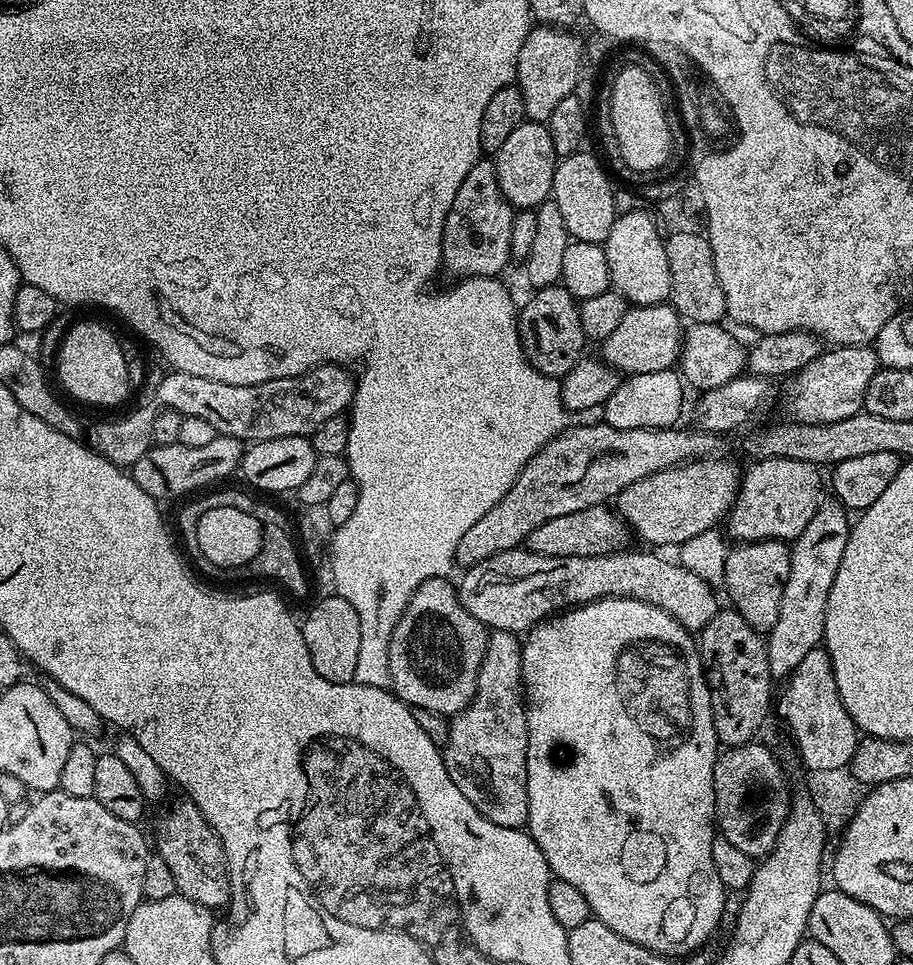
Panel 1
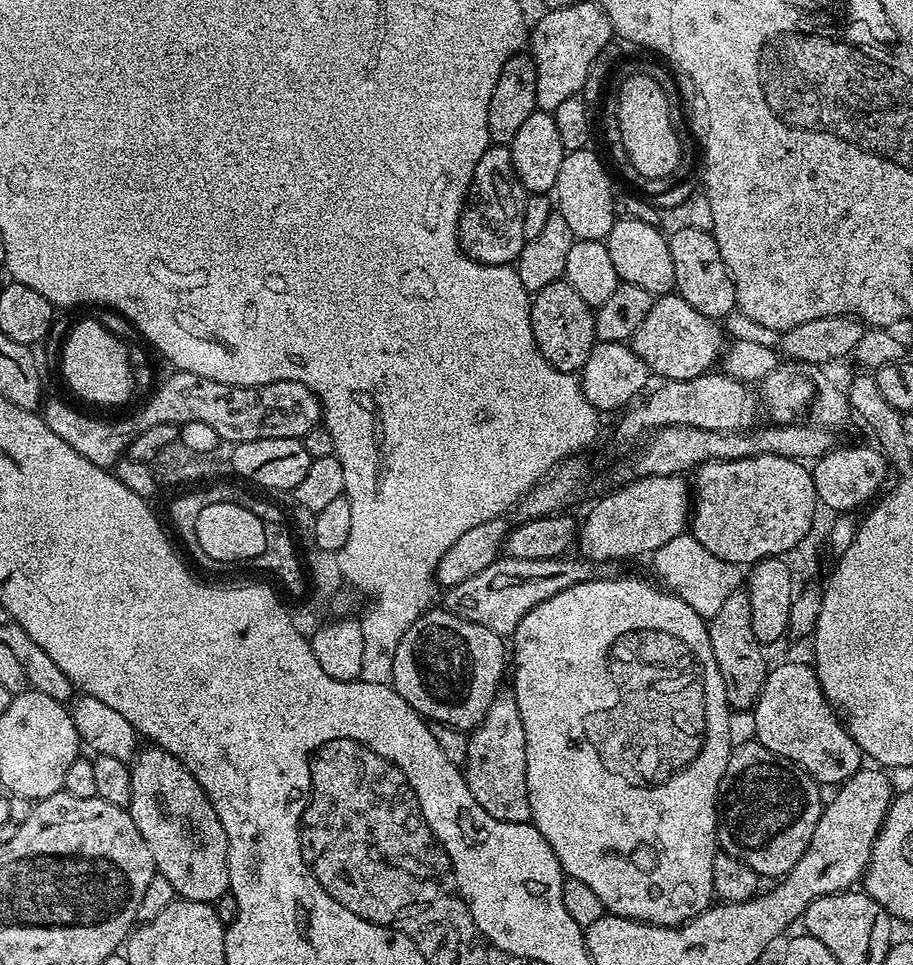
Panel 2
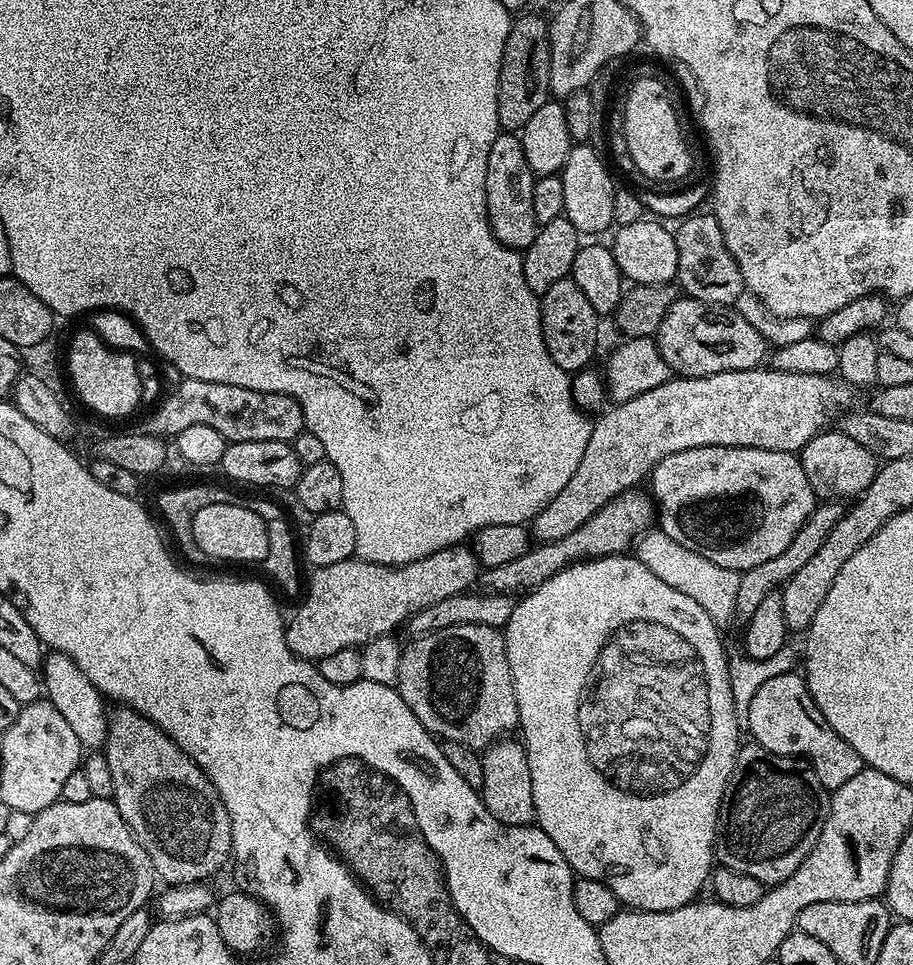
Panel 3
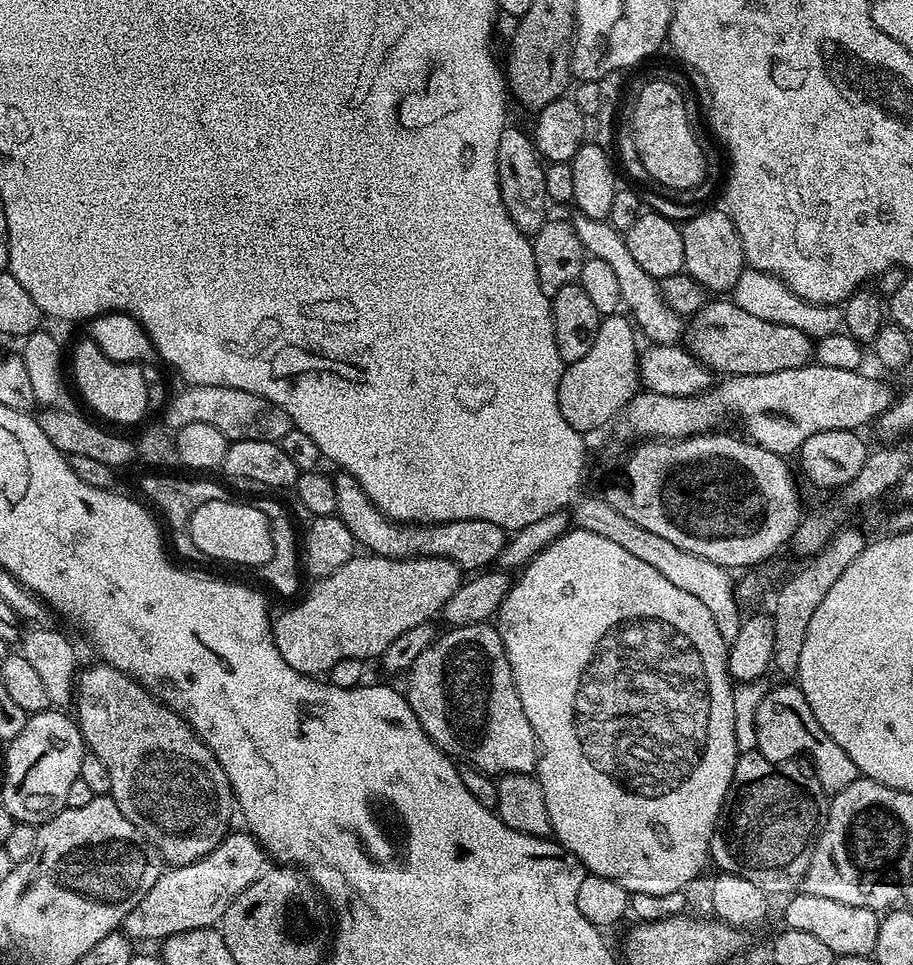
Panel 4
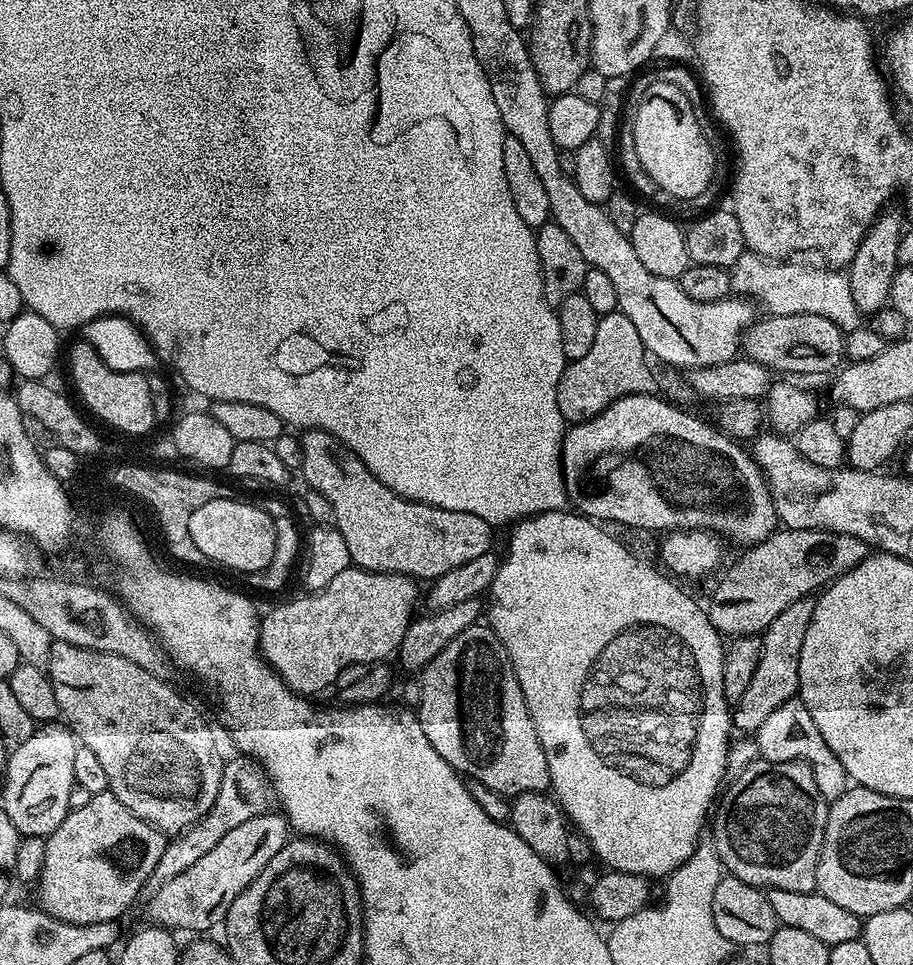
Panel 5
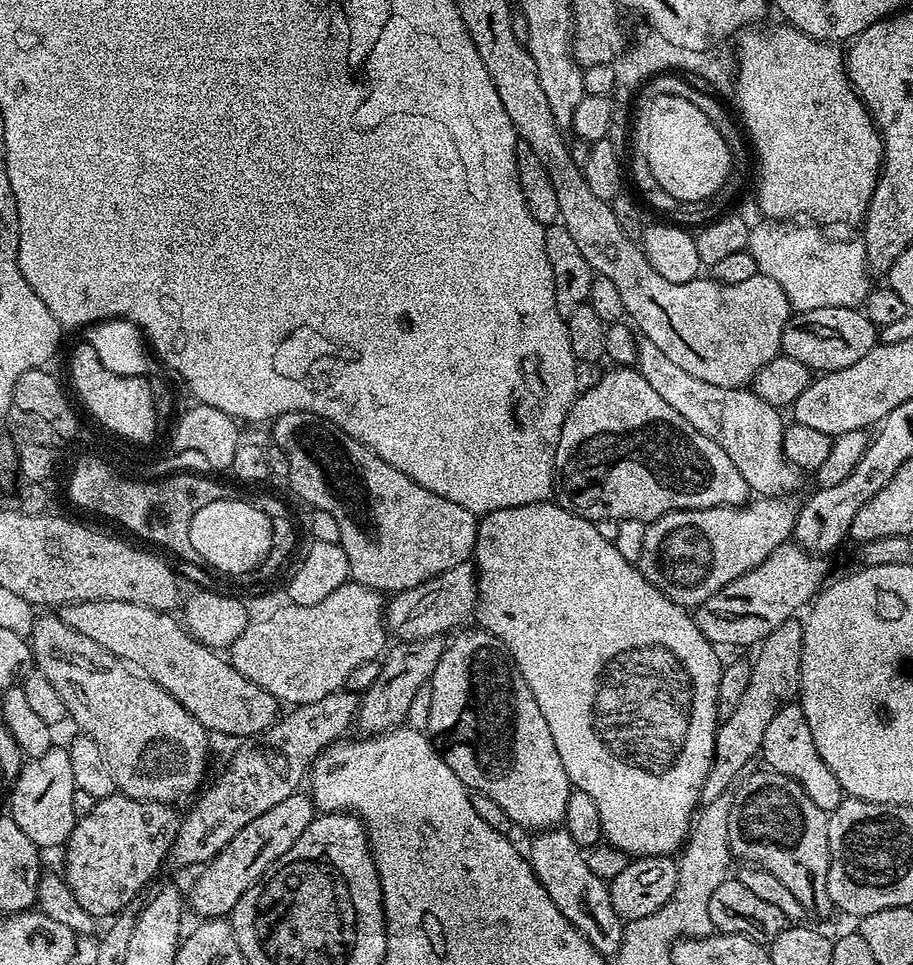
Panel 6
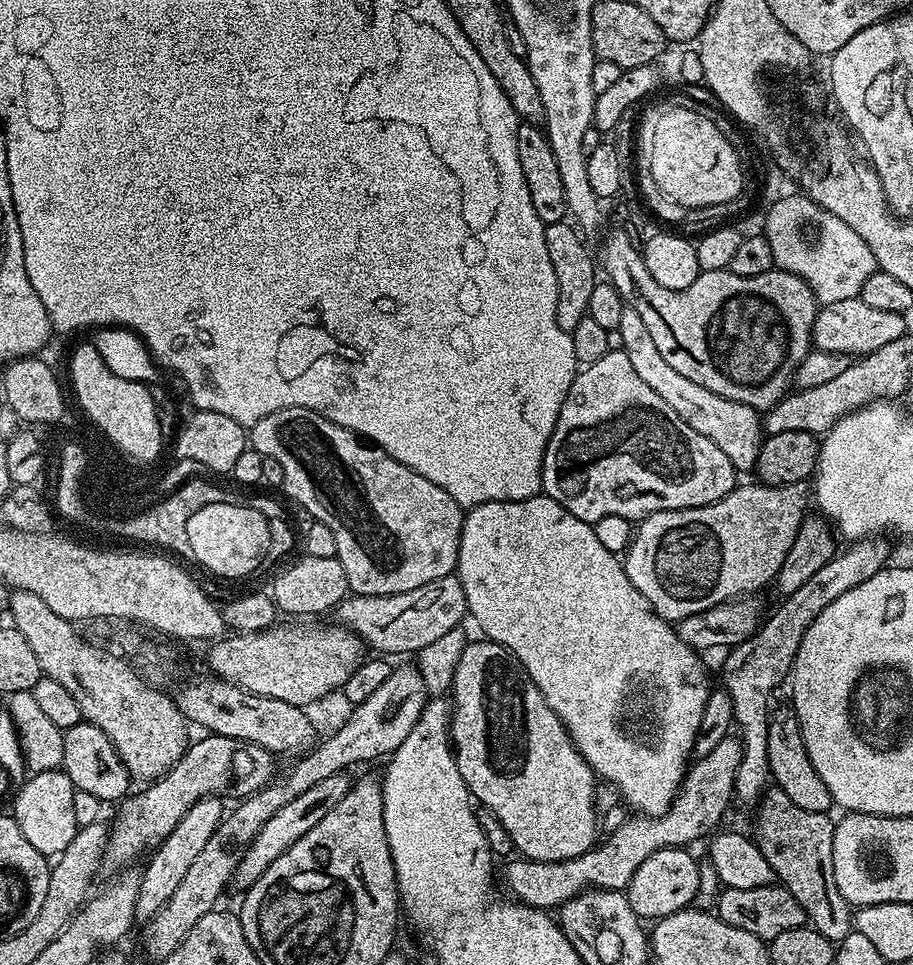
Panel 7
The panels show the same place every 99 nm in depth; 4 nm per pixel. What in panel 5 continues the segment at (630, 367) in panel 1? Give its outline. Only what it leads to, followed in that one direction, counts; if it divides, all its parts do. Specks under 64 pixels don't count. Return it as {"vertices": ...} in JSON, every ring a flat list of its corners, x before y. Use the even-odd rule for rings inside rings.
{"vertices":[[768,314,763,318,757,319,742,337,742,352,747,359,766,366,773,373,793,372,796,376,832,374,845,363,846,334,830,318,818,314]]}

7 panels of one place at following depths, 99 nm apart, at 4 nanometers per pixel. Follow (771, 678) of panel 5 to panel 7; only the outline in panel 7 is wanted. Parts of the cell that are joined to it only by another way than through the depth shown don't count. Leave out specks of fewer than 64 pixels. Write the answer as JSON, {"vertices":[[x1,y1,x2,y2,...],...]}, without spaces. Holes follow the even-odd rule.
{"vertices":[[729,734,722,738,722,742,718,742,718,746,714,746,714,750,710,750,710,754,699,757,685,771,684,781,680,783,667,812,660,816,633,815,633,820,618,825,605,840,603,837,589,852,578,858,558,862,509,859,505,863,509,864,504,868,505,886,513,892,511,895,519,903,545,910,559,909,561,904,580,892,624,892,630,878,634,878,634,870,638,870,638,866,642,866,650,854,663,848,692,846,695,840,702,839,708,831,711,833,721,827,720,819,727,814,728,803,734,800,736,775,743,757,744,746,740,743,739,735]]}

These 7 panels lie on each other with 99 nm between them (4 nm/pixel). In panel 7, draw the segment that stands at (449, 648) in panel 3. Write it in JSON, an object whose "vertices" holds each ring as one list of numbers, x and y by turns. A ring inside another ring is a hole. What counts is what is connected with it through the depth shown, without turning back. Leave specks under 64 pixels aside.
{"vertices":[[479,639,468,642,462,650,450,687,450,739,458,774,462,774,471,799,479,807,490,809,494,818,506,826,513,849,523,859,558,862,578,858,598,840,595,808,598,777,574,746,558,714,550,710,538,686,524,673,520,661,493,640]]}

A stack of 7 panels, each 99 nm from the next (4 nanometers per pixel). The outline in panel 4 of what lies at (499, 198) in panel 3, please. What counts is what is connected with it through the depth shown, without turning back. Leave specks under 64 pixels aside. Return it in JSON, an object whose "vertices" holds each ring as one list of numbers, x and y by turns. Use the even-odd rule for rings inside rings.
{"vertices":[[506,126,502,138,498,138,498,182,502,190,502,202,518,230,534,234,550,219,550,201,546,194,545,161,536,148,536,141,520,128]]}

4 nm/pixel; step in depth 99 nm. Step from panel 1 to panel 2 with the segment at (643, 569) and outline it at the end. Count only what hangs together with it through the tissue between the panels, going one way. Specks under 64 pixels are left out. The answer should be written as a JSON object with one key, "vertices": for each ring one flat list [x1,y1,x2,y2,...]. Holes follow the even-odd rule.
{"vertices":[[509,556,498,558,490,566,486,566,482,574,474,574,474,578,466,578,466,582,458,582,458,586,447,589,448,597,442,601,443,607,458,618,486,626,502,637,511,637,518,622,522,622,522,618,530,614,534,606,546,602,546,598,554,598,554,594,562,594,562,590,570,590,570,586,586,582,597,575,597,565,591,560,568,559,523,560]]}

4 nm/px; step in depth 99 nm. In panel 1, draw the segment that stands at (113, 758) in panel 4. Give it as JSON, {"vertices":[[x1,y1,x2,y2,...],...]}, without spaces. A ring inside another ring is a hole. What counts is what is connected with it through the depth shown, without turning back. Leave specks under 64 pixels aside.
{"vertices":[[187,798,179,799,156,820,155,851,174,873,179,895,213,910,223,909,232,898,232,883,228,877,224,847,210,822,206,822,202,810,198,810,196,803]]}

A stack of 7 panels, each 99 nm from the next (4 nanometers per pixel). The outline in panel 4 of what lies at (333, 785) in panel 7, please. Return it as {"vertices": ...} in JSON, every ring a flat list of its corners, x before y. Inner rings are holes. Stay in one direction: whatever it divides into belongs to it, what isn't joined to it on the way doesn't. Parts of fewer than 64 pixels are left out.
{"vertices":[[229,831,209,856,203,856,193,864,178,864,165,869,155,880,154,886,144,892,144,898,136,908,123,920,121,931,134,942,158,942,192,929,215,927,224,916,229,902,257,881,269,864,268,854,251,832]]}

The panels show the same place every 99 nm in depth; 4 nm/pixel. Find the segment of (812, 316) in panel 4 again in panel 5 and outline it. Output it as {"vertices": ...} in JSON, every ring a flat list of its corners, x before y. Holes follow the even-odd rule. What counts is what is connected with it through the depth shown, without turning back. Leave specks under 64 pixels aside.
{"vertices":[[745,250,740,257,738,262,732,265,730,271,732,274,732,291,737,297,740,298,755,298,764,303,764,312,774,316,785,316,786,314,818,314,822,318,830,318,830,322,834,322,834,326,838,326,845,334,849,334,855,330,855,328,861,327,862,314,858,310,858,304,854,302,854,294,850,290,850,282,848,281,847,275,843,271,837,270,832,266,823,266,824,268,815,268,812,264,784,264,788,262,781,262,780,260,769,260,763,256,759,256,757,252,750,252]]}

